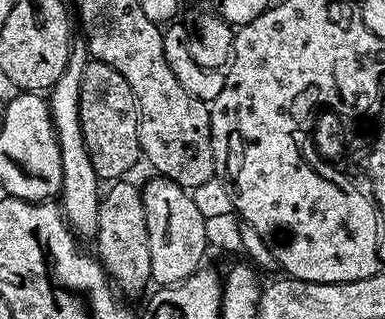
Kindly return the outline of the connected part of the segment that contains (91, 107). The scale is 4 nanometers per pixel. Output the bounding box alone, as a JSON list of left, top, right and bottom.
[80,58,142,182]

